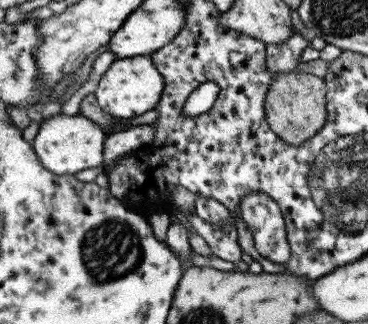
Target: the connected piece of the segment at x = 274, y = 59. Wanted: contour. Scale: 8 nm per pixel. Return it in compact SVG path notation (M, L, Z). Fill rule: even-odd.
M293 29L290 38L280 44L264 46L265 67L272 75L279 73L297 73L299 57L308 45L307 41Z

